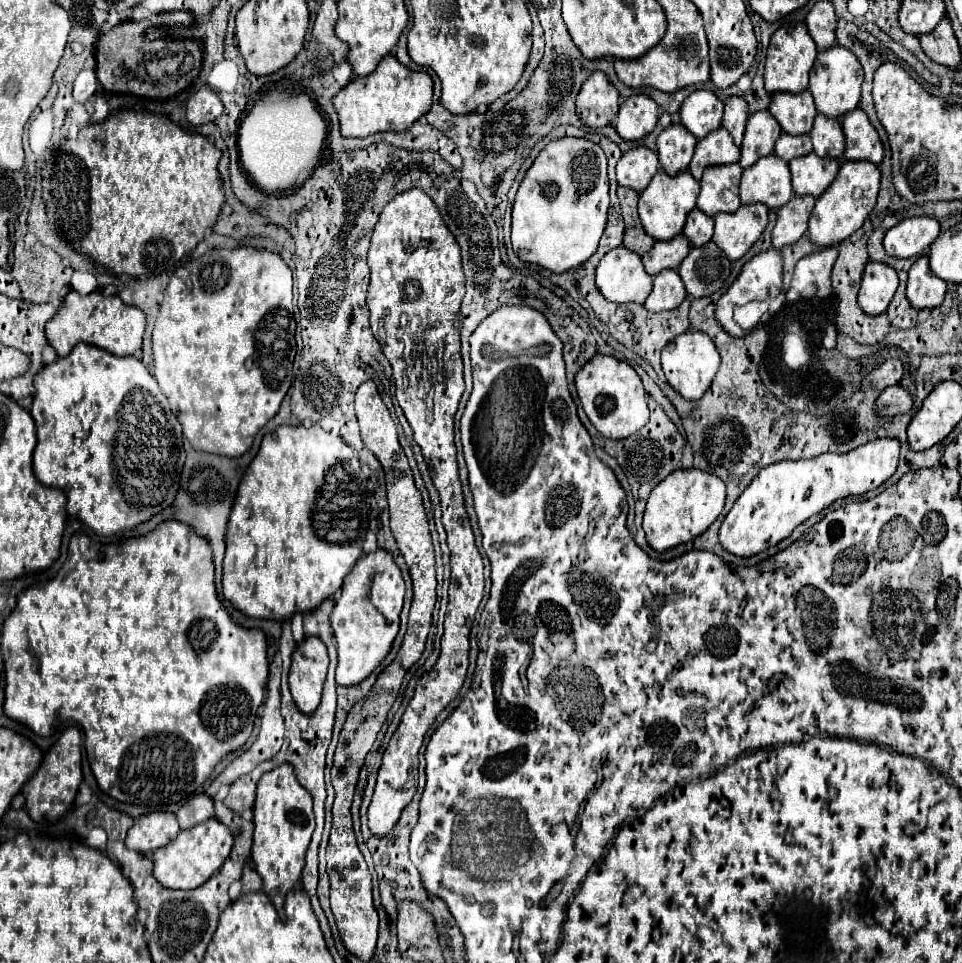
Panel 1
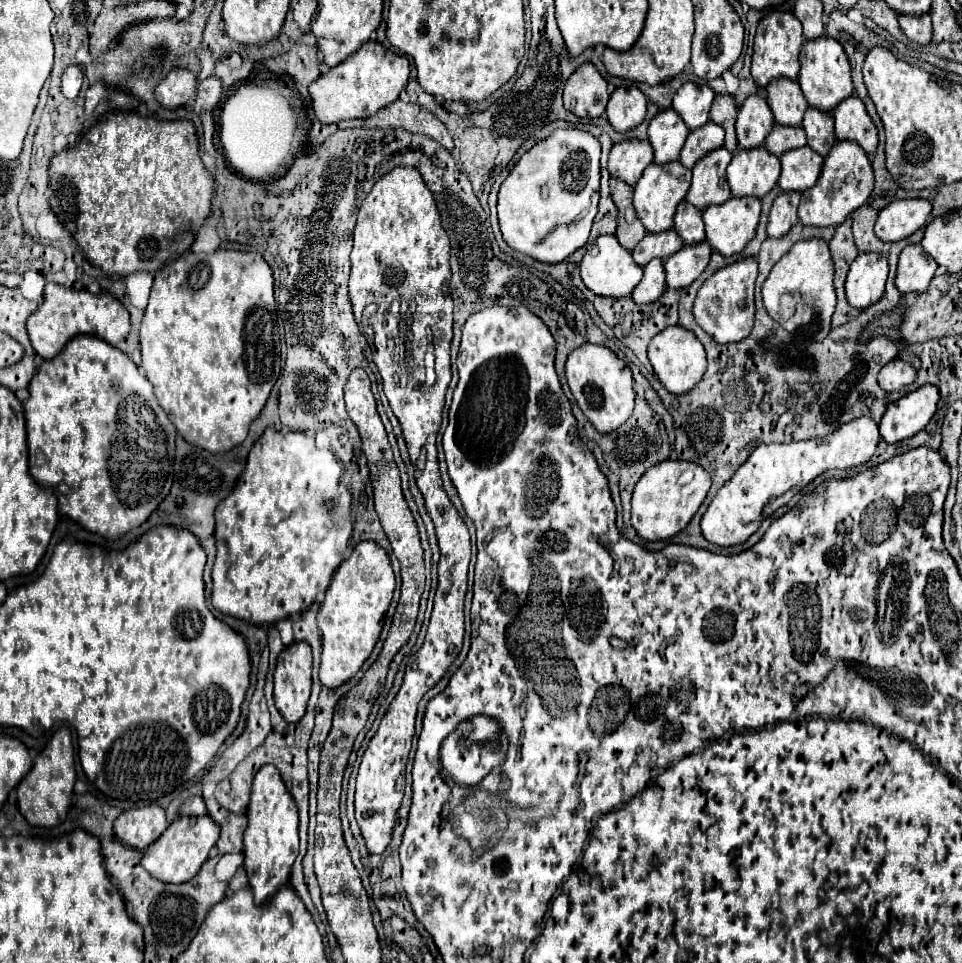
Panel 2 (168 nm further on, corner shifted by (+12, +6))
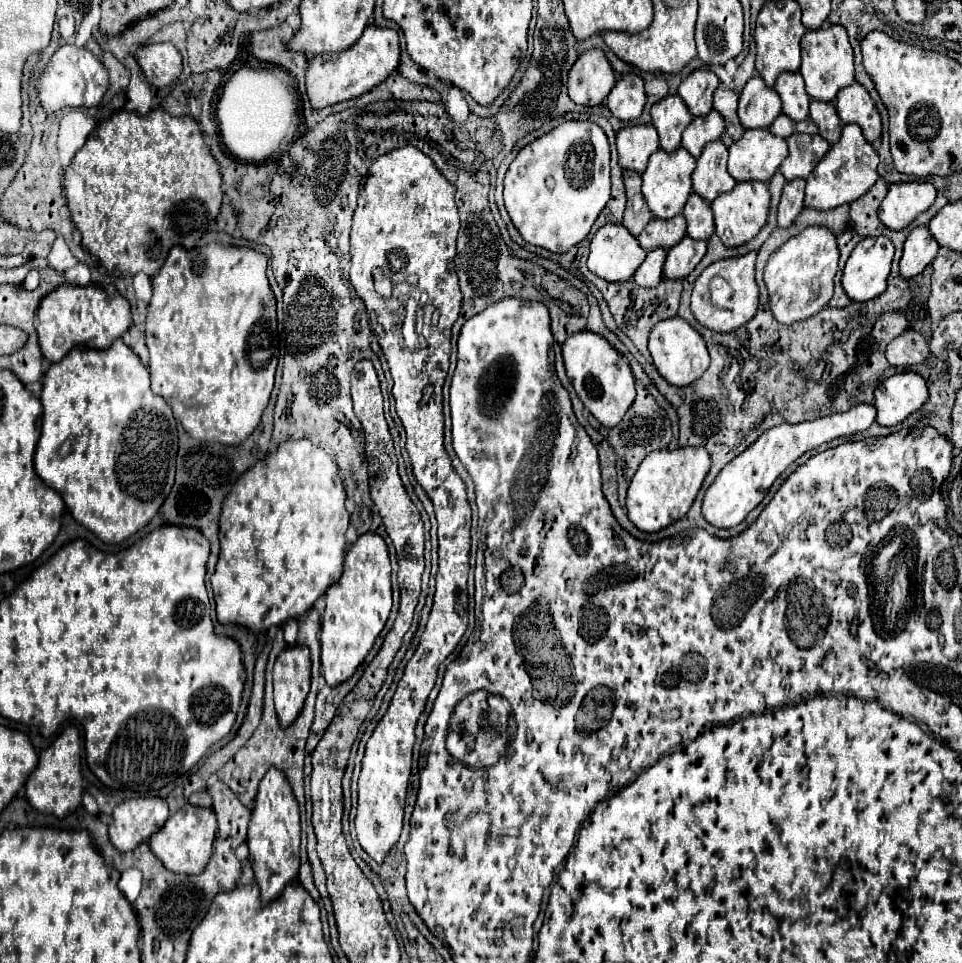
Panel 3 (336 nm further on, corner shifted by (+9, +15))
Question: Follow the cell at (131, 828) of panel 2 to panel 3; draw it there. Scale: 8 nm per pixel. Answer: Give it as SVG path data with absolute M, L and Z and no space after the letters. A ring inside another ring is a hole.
M163 798L125 800L117 804L111 814L111 844L121 852L135 850L141 842L147 842L151 834L161 830L167 816L169 810Z

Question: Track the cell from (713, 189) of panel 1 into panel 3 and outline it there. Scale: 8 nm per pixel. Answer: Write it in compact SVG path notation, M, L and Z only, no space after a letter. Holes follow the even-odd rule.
M721 140L705 144L693 172L693 192L705 202L713 202L719 194L731 192L735 184L727 172L727 146Z

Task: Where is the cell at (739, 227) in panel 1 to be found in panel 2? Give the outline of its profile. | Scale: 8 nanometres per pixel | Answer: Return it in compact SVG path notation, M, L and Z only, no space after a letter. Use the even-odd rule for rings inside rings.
M732 197L722 205L710 205L704 209L704 225L706 225L706 241L720 255L734 255L746 247L746 243L754 237L756 225L760 219L760 199L756 197Z

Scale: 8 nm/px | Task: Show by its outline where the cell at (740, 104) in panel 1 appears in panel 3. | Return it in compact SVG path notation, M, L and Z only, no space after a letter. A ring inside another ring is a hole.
M719 86L713 96L713 110L717 110L723 116L725 124L727 124L727 128L725 128L727 134L733 140L739 140L745 130L743 130L739 116L737 116L737 94L731 88Z

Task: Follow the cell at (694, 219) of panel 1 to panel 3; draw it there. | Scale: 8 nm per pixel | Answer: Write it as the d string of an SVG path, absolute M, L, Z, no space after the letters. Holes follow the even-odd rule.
M695 192L687 200L683 208L683 216L687 218L687 236L695 240L709 240L709 236L715 232L711 206Z

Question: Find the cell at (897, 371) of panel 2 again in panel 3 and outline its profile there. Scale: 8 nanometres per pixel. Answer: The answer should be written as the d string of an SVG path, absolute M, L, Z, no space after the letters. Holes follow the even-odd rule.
M905 330L899 334L891 344L887 344L887 360L891 366L911 366L911 364L921 364L929 356L929 342L921 332L915 330Z

